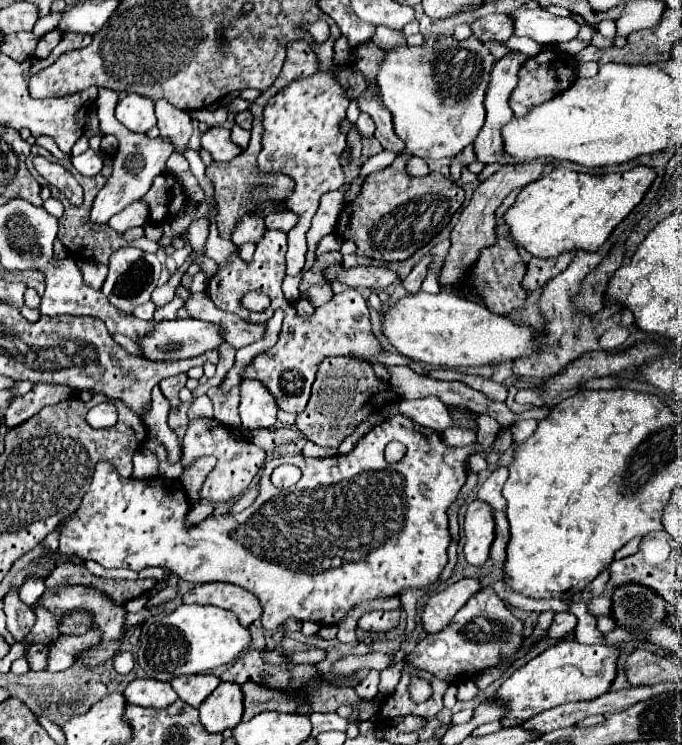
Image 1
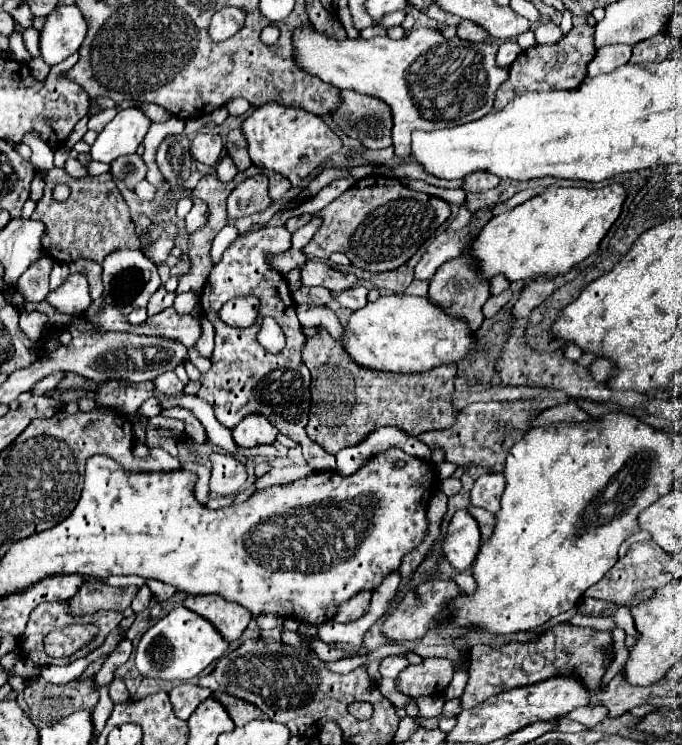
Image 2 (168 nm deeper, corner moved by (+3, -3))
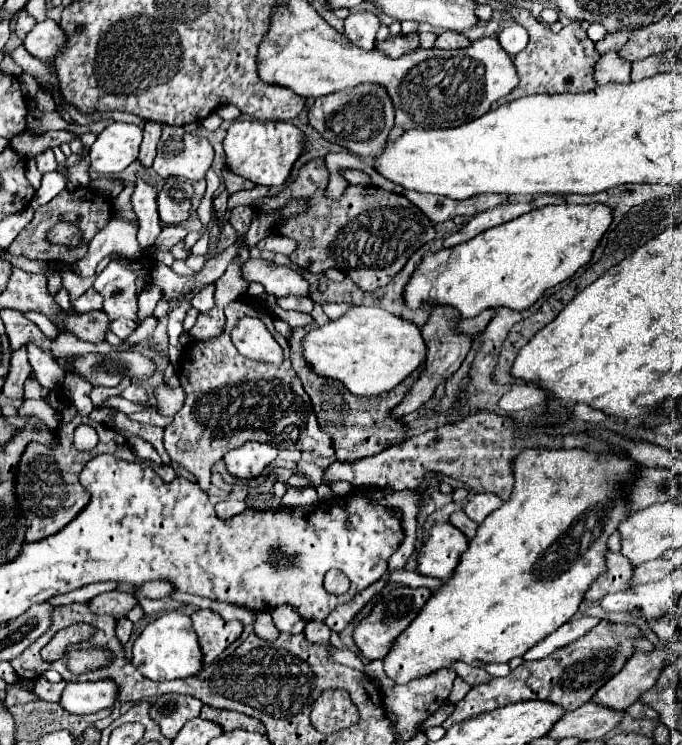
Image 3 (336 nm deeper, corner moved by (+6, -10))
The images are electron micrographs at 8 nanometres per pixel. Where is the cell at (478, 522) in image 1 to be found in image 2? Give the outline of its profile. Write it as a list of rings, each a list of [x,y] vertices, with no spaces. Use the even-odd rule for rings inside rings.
[[[463,509],[457,511],[447,527],[447,533],[441,541],[443,555],[457,571],[467,571],[473,565],[481,545],[481,535],[477,521]]]

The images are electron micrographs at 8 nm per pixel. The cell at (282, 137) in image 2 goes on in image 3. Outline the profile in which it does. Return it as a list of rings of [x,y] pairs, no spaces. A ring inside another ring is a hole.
[[[236,120],[228,128],[224,138],[226,166],[252,180],[254,184],[264,186],[280,186],[288,180],[294,162],[304,154],[308,138],[290,122],[260,122],[260,120]]]

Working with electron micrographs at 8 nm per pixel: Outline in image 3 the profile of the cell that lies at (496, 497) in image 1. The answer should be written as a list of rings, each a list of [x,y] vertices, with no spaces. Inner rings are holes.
[[[474,494],[466,506],[464,506],[464,512],[474,520],[474,522],[482,522],[490,512],[494,512],[496,508],[502,506],[502,500],[496,496],[496,494]]]

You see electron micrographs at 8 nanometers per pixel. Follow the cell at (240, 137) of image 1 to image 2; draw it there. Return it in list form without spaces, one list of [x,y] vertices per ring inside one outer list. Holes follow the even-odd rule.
[[[225,155],[225,159],[217,165],[217,177],[221,177],[221,181],[231,181],[237,175],[237,167],[233,165],[233,161]]]

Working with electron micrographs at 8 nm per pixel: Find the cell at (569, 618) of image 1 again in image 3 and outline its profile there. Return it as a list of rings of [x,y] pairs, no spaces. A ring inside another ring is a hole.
[[[600,622],[594,626],[586,636],[578,638],[576,642],[570,642],[570,646],[562,646],[548,654],[542,660],[522,662],[518,668],[514,668],[506,678],[492,678],[490,682],[472,686],[472,690],[460,700],[454,708],[454,712],[442,722],[442,728],[450,728],[456,722],[468,720],[472,716],[496,710],[506,704],[522,702],[522,700],[548,700],[564,710],[574,710],[596,694],[598,688],[602,688],[614,674],[618,674],[626,662],[626,658],[632,654],[634,646],[630,642],[632,636],[640,636],[642,632],[634,624],[612,624],[612,622]]]

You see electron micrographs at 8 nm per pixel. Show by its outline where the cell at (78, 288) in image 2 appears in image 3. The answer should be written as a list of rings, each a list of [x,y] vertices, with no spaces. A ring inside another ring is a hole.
[[[114,214],[112,222],[106,226],[106,230],[100,230],[90,246],[84,260],[74,264],[74,272],[82,278],[90,278],[96,272],[96,264],[106,258],[108,254],[118,252],[120,256],[128,260],[138,260],[142,256],[142,248],[136,240],[136,226],[132,222],[120,220],[118,214]]]

